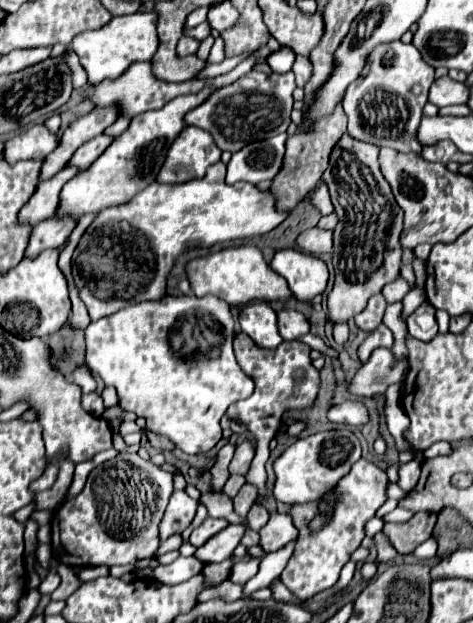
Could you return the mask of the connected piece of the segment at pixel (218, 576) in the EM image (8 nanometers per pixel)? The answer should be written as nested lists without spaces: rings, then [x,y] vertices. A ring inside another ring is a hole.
[[[223,562],[223,564],[213,564],[213,566],[209,566],[207,570],[203,570],[203,574],[207,576],[209,584],[213,586],[213,584],[219,584],[221,580],[225,580],[225,578],[229,576],[229,568],[231,568],[231,564],[229,564],[229,562]],[[209,572],[211,572],[211,578],[209,578]]]

